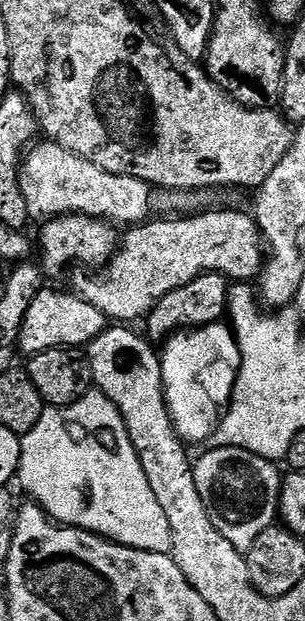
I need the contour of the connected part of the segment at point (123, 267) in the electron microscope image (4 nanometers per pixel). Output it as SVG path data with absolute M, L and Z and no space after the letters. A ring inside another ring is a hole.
M239 210L199 213L132 225L106 266L94 272L79 272L83 274L75 278L74 293L93 308L101 308L107 319L135 324L131 322L146 319L161 296L169 296L173 288L181 288L181 284L189 284L202 274L221 274L228 280L258 279L265 261L265 243L254 217Z

